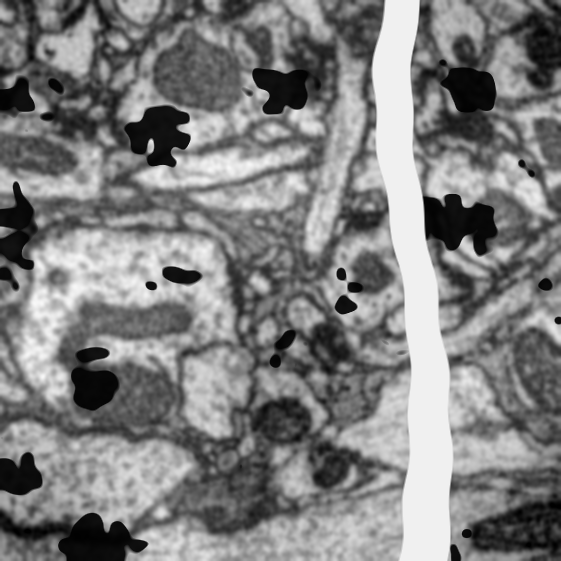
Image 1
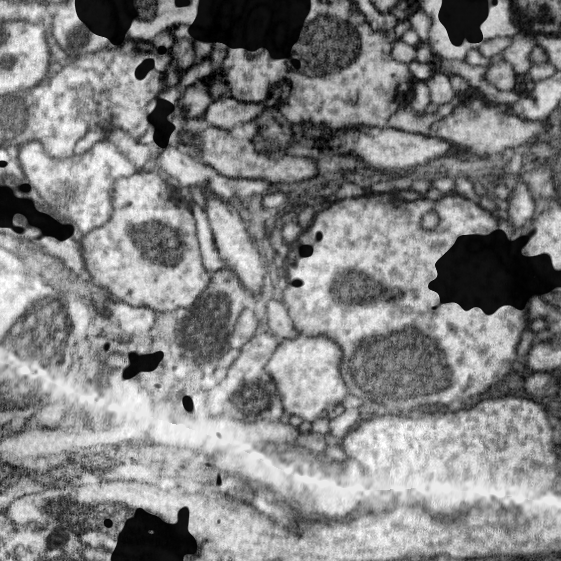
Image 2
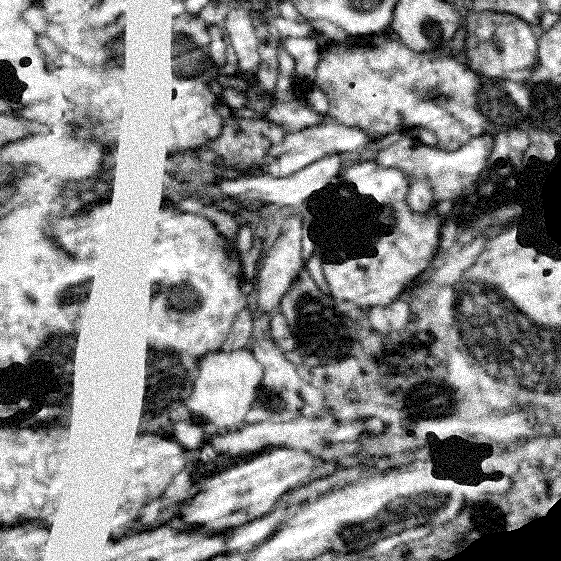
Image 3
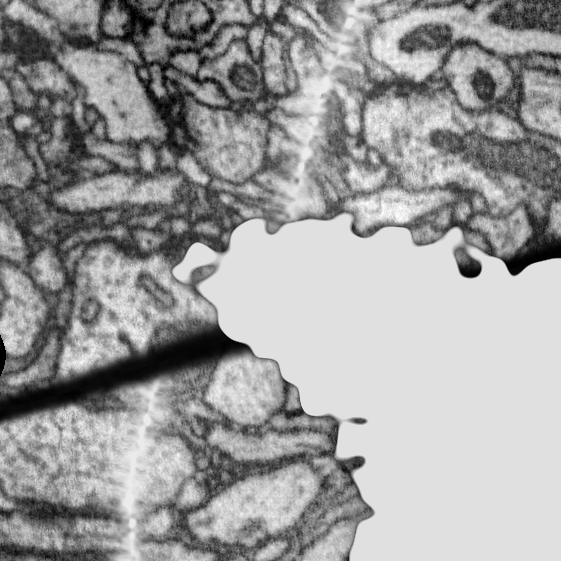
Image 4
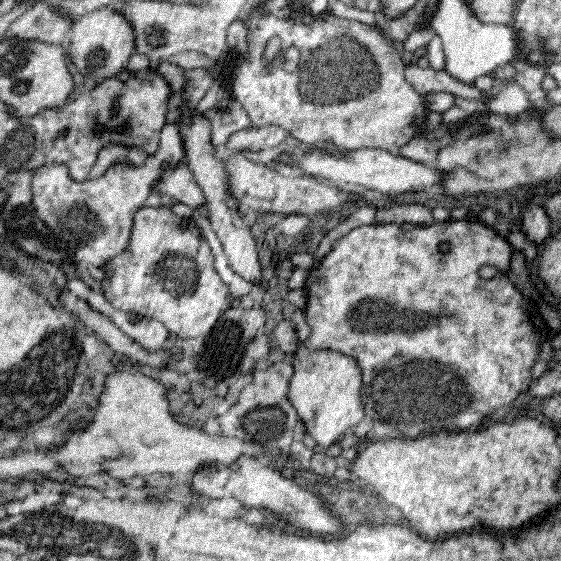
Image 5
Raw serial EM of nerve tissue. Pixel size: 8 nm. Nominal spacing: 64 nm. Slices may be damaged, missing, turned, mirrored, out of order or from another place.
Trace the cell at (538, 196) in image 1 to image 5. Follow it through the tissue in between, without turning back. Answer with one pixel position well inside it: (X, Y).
(95, 217)

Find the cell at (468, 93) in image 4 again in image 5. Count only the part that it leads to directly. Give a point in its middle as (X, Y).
(102, 43)

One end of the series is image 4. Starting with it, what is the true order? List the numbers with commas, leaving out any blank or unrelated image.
4, 3, 2, 5, 1

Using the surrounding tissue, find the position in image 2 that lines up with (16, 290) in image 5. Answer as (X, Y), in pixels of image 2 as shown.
(2, 262)

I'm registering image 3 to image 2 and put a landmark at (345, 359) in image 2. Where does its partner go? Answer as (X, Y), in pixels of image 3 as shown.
(185, 368)

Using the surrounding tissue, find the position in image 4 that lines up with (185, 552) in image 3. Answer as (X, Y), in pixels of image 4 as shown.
(199, 560)

